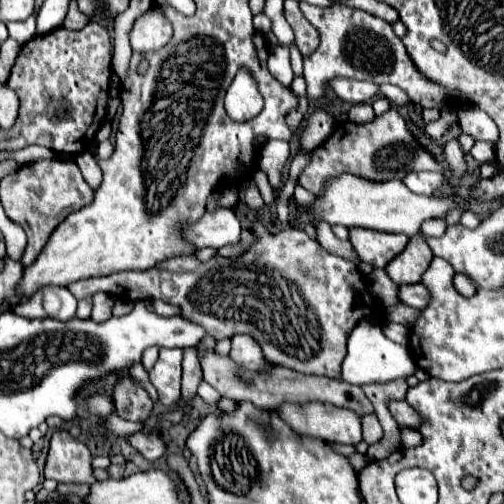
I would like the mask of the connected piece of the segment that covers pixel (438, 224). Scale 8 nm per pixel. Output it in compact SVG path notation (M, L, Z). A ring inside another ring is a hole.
M435 218L435 220L427 220L421 226L421 232L427 236L441 236L445 232L445 220L443 218Z

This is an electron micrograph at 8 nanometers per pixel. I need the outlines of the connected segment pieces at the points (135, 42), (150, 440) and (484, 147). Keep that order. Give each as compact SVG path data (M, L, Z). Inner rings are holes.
M155 8L155 26L133 26L129 32L133 52L147 54L163 48L173 36L173 24L163 14L163 8Z
M135 432L129 436L129 442L135 450L139 450L147 460L157 460L167 454L167 442L159 434Z
M475 142L475 146L471 148L471 156L479 164L491 162L491 160L495 160L495 148L497 148L495 142Z

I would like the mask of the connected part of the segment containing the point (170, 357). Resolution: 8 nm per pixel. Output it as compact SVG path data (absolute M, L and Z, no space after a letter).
M159 348L159 358L157 358L153 370L149 372L151 384L157 388L159 400L165 406L175 404L179 400L179 396L181 396L181 358L183 358L181 348Z

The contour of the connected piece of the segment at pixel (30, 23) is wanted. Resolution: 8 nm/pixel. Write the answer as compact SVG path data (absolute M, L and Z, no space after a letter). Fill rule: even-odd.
M35 16L27 18L25 22L9 22L7 24L11 38L15 38L19 44L25 44L27 40L31 40L37 32L35 32Z

